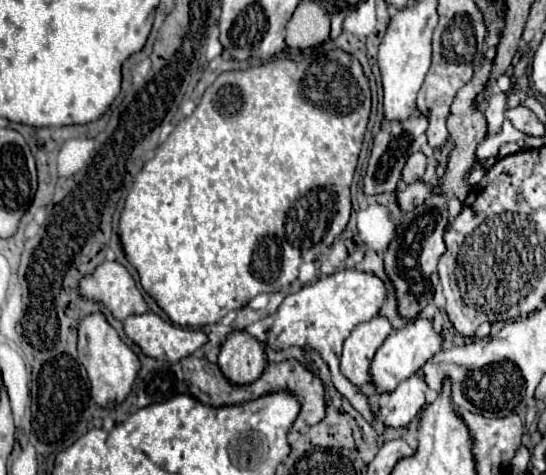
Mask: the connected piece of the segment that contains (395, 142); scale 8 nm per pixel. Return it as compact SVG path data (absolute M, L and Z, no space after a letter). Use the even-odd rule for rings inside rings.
M415 112L409 120L403 124L383 124L381 132L375 136L375 144L371 148L371 158L367 164L367 174L363 178L363 192L373 196L373 194L385 194L385 192L395 192L397 182L401 180L401 170L407 162L407 156L411 154L411 144L417 136L423 136L427 130L429 116Z

